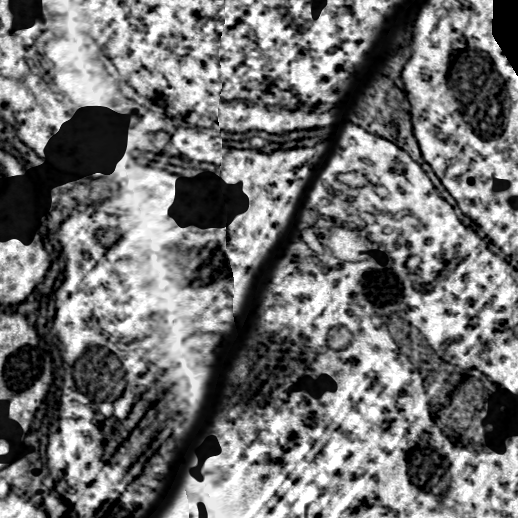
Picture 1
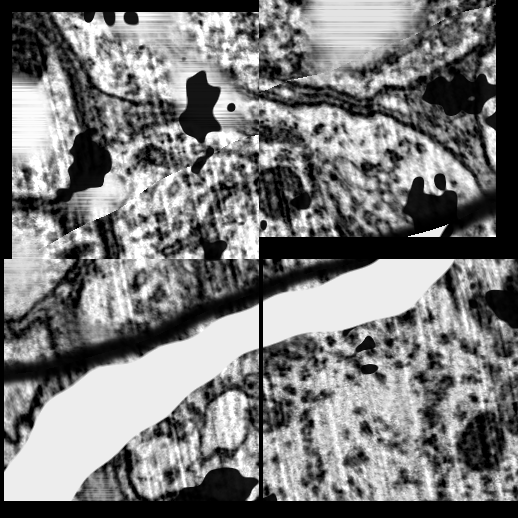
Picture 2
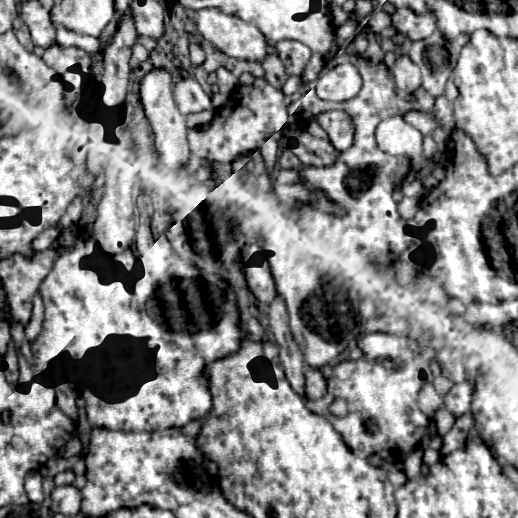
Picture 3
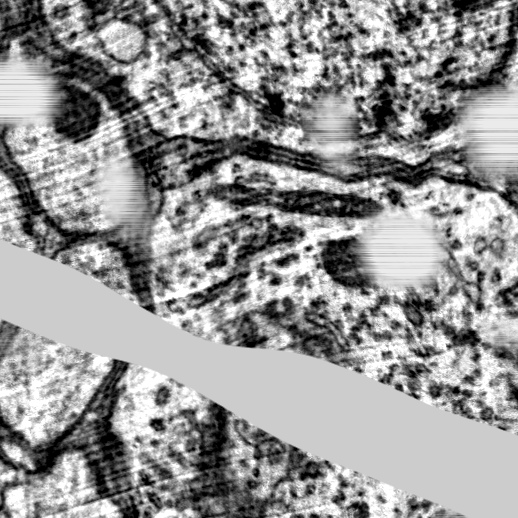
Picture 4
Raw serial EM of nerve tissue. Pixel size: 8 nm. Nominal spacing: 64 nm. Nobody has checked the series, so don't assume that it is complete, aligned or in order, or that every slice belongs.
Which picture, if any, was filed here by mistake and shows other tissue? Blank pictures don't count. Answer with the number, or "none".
3

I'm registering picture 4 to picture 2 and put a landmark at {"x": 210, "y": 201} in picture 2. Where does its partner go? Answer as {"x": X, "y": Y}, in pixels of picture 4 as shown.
{"x": 238, "y": 248}

